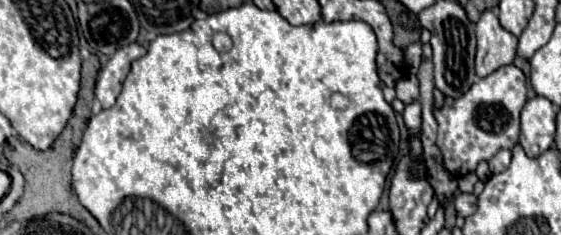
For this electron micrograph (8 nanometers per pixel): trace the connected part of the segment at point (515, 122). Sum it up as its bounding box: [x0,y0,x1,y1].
[433,65,527,177]

